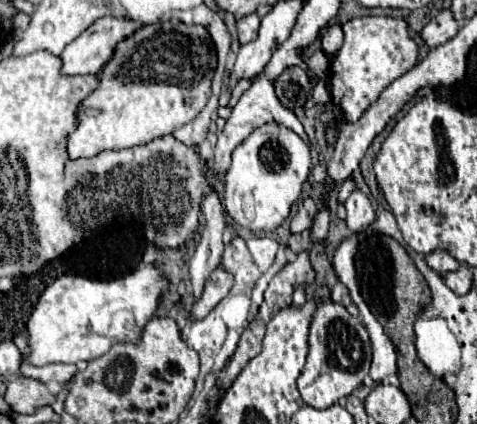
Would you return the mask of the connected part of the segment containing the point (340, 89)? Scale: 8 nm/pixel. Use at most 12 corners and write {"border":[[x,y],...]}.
{"border":[[356,17],[328,71],[346,123],[418,63],[400,17]]}

